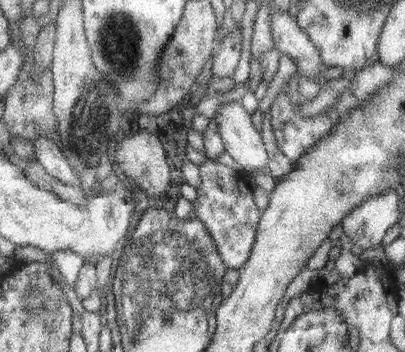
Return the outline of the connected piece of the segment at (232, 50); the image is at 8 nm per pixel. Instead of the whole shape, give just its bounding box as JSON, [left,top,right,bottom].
[212,29,243,79]

